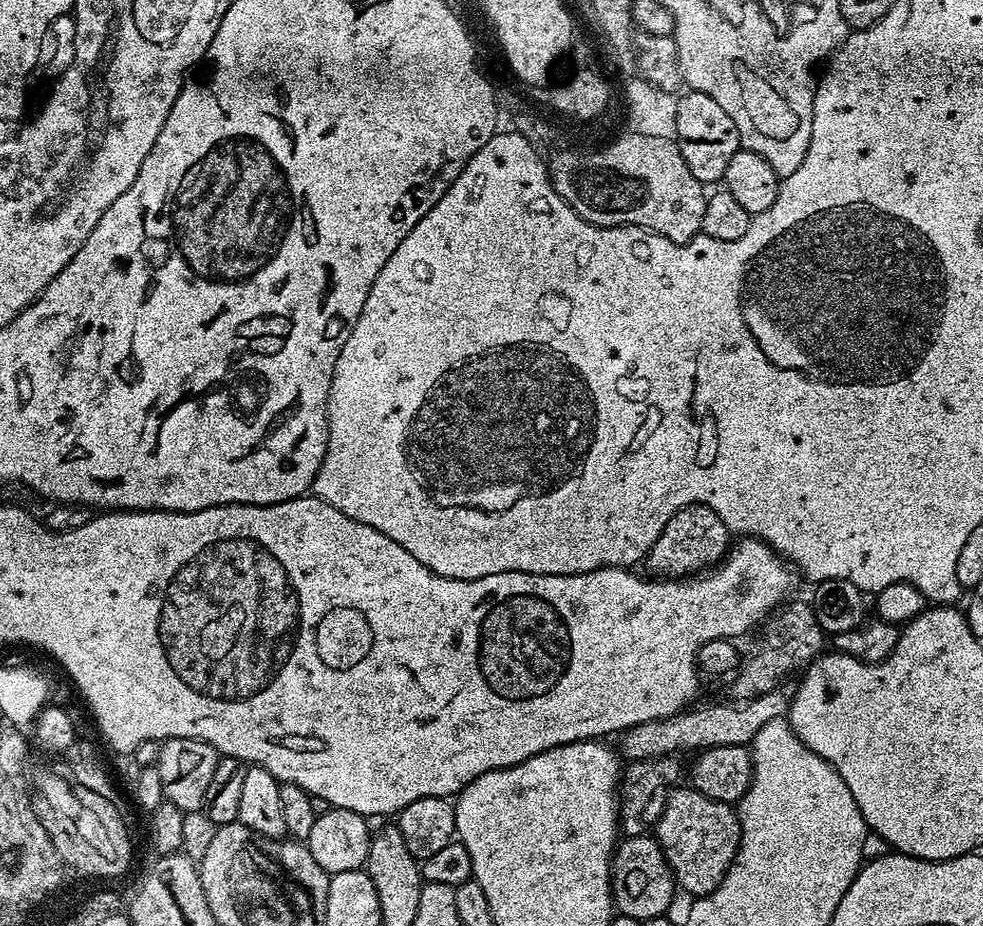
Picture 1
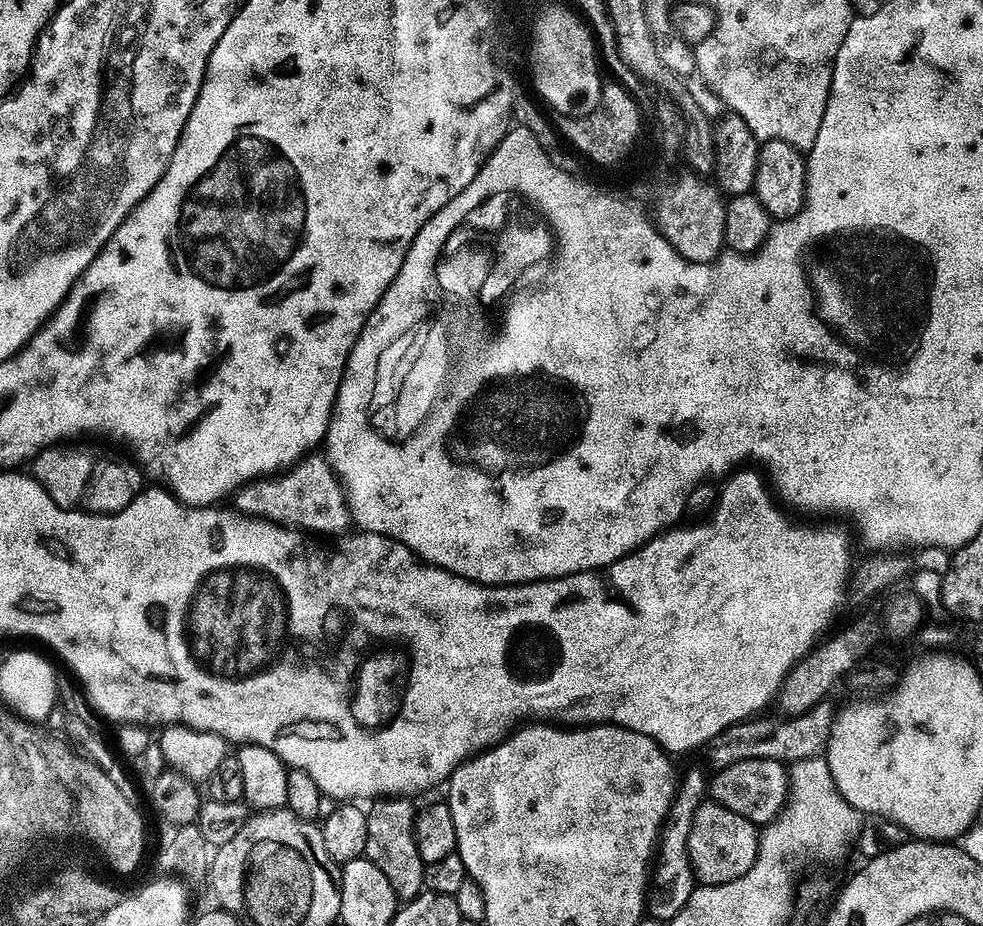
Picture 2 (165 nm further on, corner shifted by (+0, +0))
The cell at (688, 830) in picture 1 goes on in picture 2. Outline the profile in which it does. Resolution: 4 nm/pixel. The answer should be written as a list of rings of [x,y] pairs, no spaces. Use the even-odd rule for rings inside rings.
[[[711,798],[705,799],[704,804],[698,806],[694,822],[690,826],[688,860],[700,884],[721,884],[742,878],[742,874],[754,866],[759,849],[760,832],[757,825],[742,818],[742,814],[726,810],[726,806],[717,804]]]

